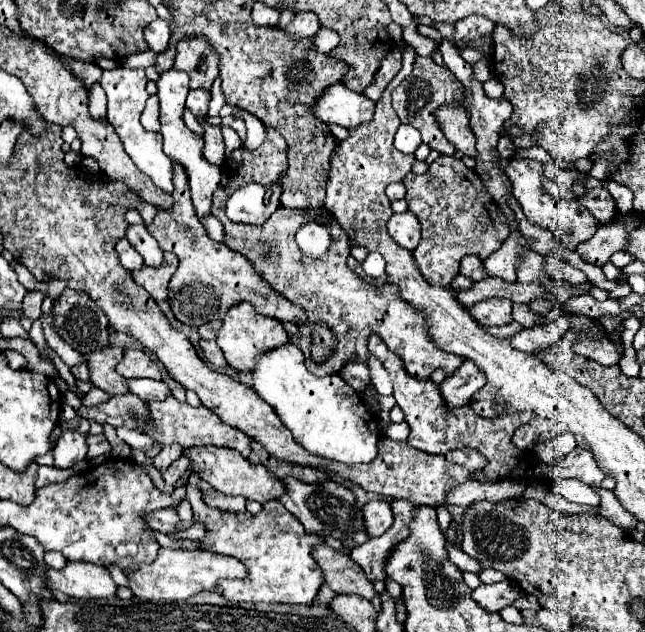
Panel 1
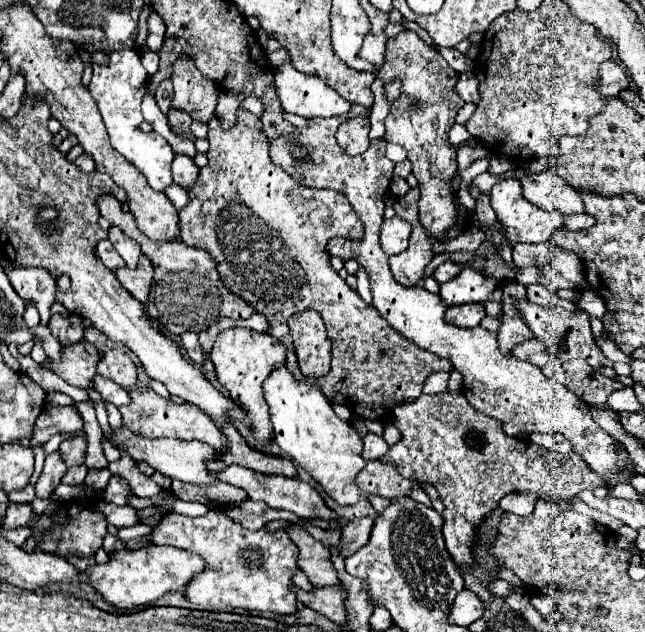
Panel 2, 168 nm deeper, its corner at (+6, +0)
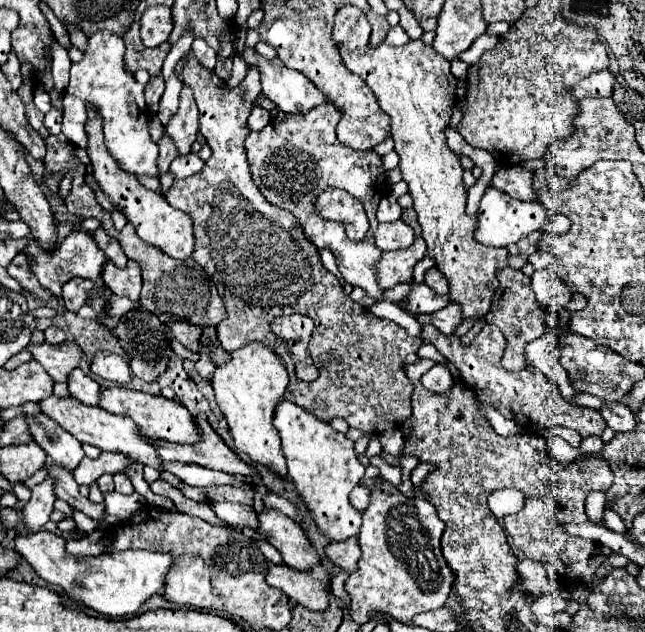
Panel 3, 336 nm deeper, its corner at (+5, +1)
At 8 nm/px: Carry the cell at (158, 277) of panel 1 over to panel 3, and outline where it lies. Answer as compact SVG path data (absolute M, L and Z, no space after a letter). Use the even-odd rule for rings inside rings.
M107 261L101 269L101 279L111 293L127 297L131 301L139 299L141 293L141 271L135 261L129 261L125 269L117 269L111 261Z

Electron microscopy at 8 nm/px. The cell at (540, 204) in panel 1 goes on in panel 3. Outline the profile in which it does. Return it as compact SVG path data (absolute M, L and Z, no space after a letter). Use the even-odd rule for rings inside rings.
M487 189L485 195L481 197L479 211L477 211L477 229L473 233L475 241L487 247L507 247L511 243L517 243L519 239L527 237L533 231L539 231L547 223L547 213L543 205L539 203L525 203L517 201L497 189Z

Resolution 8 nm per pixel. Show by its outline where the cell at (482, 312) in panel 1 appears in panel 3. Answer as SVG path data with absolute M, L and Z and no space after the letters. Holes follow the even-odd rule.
M449 303L435 313L419 315L417 321L421 325L433 325L437 331L441 331L445 335L451 335L457 329L457 325L461 323L461 309L457 309L457 305L453 305L453 303Z

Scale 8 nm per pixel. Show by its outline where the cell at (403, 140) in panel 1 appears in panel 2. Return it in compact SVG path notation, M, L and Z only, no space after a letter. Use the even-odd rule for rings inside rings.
M388 144L388 146L386 146L386 156L388 156L392 162L404 162L404 160L406 160L406 150L404 150L404 146Z

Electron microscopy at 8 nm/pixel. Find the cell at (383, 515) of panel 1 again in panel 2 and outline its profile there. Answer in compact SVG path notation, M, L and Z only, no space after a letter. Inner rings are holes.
M362 516L362 518L350 520L350 522L342 528L340 556L354 554L358 548L362 548L362 546L368 542L368 538L370 538L372 524L374 524L374 518L370 518L370 516Z

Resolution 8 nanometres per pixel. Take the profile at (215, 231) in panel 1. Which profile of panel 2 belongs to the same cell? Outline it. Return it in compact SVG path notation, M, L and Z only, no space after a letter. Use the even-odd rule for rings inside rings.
M176 184L168 186L168 190L164 190L164 194L170 198L170 202L172 202L178 210L182 210L184 206L190 204L190 196L188 196L188 192L186 192L184 188L176 186Z

